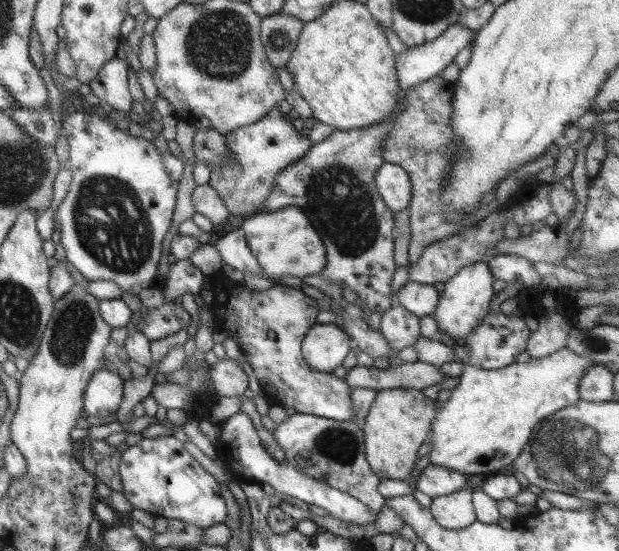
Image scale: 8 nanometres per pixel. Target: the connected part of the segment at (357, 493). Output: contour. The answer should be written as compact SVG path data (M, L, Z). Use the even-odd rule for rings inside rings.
M295 413L276 427L272 434L285 451L285 460L301 472L358 498L373 512L379 512L386 504L387 499L377 490L380 478L366 459L364 430L355 420L338 421L314 414Z

